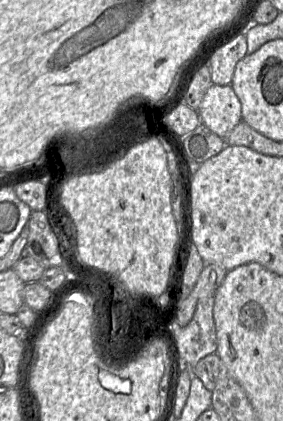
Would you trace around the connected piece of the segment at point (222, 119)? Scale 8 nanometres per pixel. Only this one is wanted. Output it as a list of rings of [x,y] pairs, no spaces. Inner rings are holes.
[[[211,85],[197,112],[200,124],[221,138],[226,138],[242,121],[241,103],[231,85]]]

